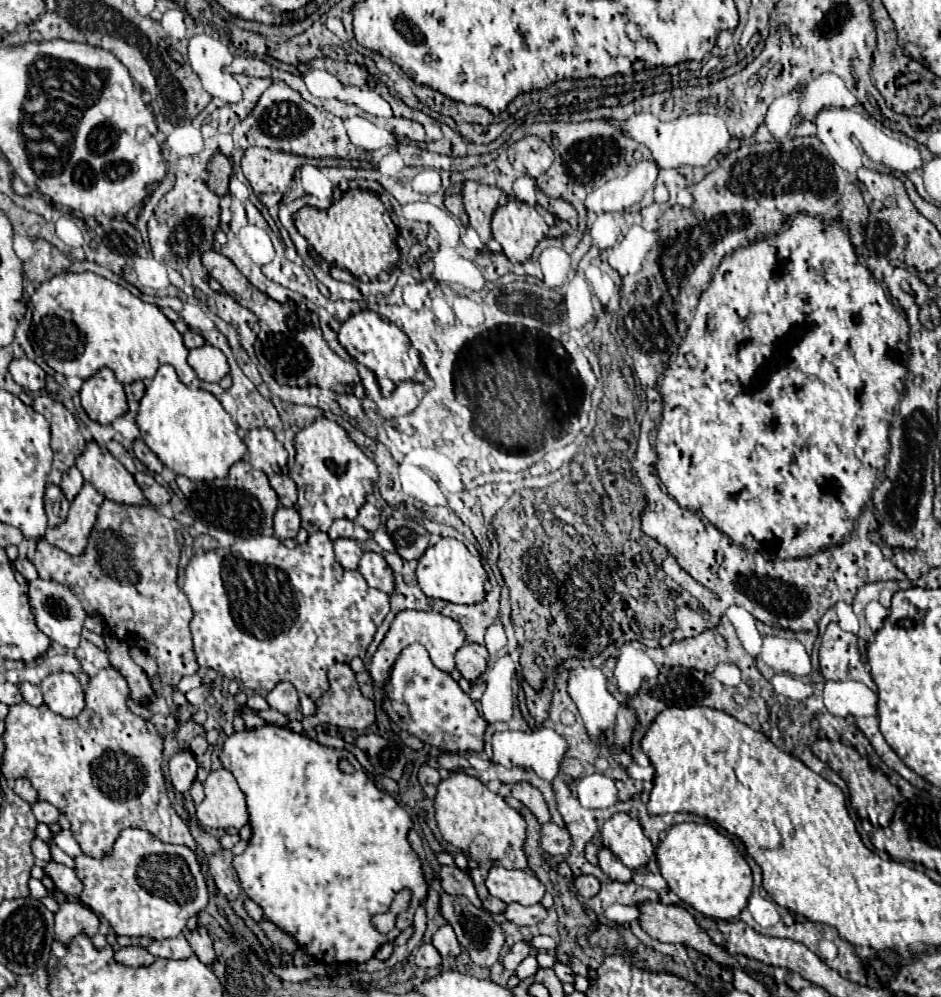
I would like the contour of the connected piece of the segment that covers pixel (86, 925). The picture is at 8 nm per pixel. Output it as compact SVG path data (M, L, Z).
M64 902L54 916L56 940L68 944L72 936L80 932L88 932L88 936L94 936L98 924L98 916L82 902Z

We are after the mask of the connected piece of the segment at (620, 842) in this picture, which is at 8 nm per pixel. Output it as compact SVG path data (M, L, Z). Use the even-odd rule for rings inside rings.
M620 812L614 814L602 826L602 844L610 848L628 868L646 866L650 856L654 854L652 842L642 832L638 820Z

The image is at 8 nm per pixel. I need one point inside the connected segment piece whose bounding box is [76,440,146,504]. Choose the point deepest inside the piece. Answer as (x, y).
(98, 466)

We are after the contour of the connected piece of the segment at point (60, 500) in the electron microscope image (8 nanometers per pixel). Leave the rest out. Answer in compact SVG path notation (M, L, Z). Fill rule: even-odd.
M50 484L44 492L44 510L46 510L46 516L48 516L48 524L56 526L56 524L64 522L64 518L68 514L68 506L70 506L70 502L62 494L60 486Z

